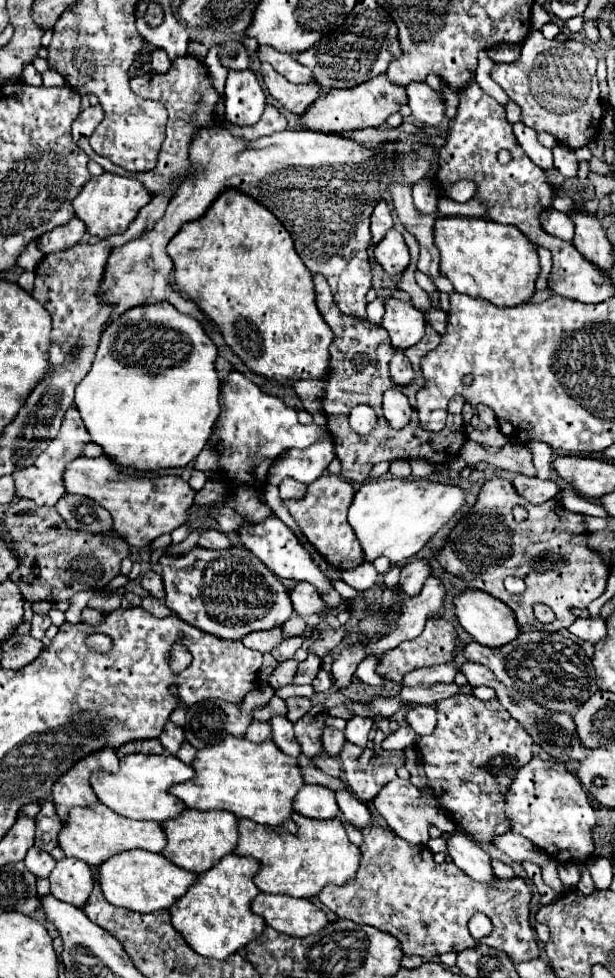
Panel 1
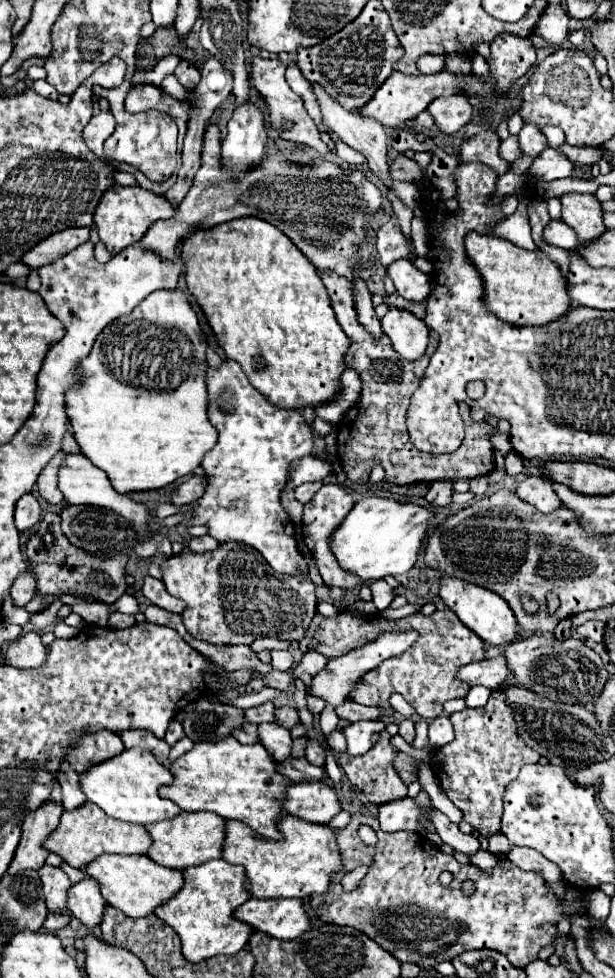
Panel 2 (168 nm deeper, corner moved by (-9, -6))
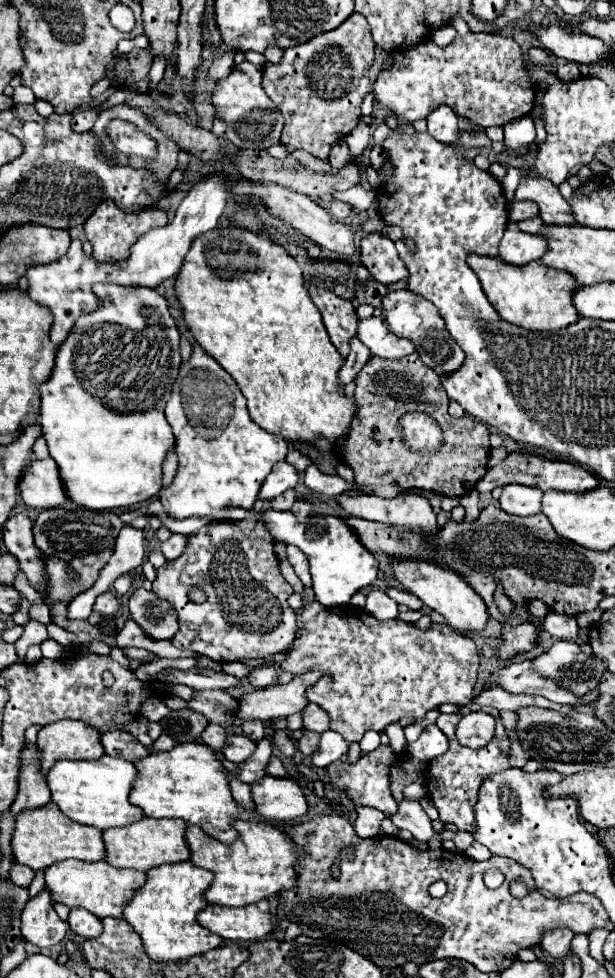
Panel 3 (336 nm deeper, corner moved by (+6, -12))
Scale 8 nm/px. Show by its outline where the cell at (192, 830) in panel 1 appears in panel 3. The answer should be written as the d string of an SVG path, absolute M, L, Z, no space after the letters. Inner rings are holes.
M142 817L142 821L134 821L126 827L112 827L102 831L104 847L106 847L106 861L112 867L130 867L138 871L148 871L152 867L164 863L180 863L190 859L188 845L184 841L186 823L182 819L152 819Z

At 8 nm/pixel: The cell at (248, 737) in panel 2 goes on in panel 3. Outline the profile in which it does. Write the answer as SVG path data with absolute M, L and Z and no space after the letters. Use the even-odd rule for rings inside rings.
M208 723L206 729L204 729L204 733L202 733L200 737L202 737L202 741L204 741L208 747L212 747L212 749L222 749L222 747L224 747L224 741L226 741L226 731L224 731L224 727L220 727L220 725L216 725L216 723Z

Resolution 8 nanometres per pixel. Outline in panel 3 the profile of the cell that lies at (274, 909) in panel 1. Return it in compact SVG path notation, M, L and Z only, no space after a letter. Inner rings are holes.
M258 901L246 907L208 905L196 915L198 923L222 939L260 941L272 931L268 903Z

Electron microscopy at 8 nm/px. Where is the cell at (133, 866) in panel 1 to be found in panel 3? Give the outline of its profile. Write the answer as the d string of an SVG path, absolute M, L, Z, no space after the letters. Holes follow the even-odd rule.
M78 859L58 861L56 865L52 865L44 871L44 879L46 879L46 889L52 895L52 905L64 903L70 909L84 907L86 911L90 911L92 915L96 915L100 919L104 919L104 917L120 919L124 905L128 903L132 893L146 881L144 873L136 871L136 869L118 869L118 867L108 865L106 861L86 863L86 861L78 861Z

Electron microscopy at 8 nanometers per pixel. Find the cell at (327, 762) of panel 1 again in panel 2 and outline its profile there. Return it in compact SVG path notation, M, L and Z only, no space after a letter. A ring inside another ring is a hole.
M309 739L309 745L307 745L307 755L305 755L313 765L319 765L319 767L325 767L325 751Z

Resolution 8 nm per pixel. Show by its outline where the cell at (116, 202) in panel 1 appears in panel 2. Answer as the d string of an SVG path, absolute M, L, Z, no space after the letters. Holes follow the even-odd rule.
M111 185L105 193L103 199L99 201L99 207L95 207L95 215L93 221L97 225L97 233L99 239L105 243L109 253L119 253L121 249L141 241L141 237L147 233L147 229L159 221L159 219L169 219L175 215L175 209L171 207L171 203L161 197L155 195L139 185L135 187L123 187L123 185Z

